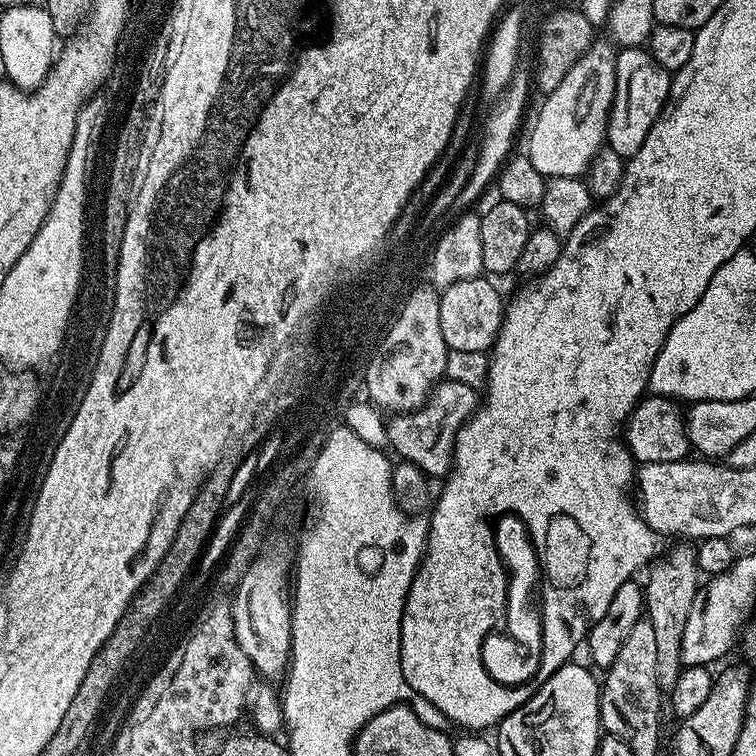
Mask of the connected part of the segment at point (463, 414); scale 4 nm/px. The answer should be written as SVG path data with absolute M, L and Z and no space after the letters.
M441 379L428 395L422 410L401 412L387 421L391 451L396 451L401 461L420 468L425 477L447 477L452 471L452 451L458 430L476 413L477 407L477 389L466 386L466 382Z

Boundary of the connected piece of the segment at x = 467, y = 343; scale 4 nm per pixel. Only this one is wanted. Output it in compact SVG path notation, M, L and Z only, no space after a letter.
M483 275L454 282L439 293L438 318L442 322L442 338L450 350L478 350L488 352L496 343L500 323L504 320L505 301L500 292Z

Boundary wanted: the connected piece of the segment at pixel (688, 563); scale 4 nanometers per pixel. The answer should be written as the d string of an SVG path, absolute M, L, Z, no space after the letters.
M676 542L667 549L663 558L657 559L647 569L648 584L643 585L646 619L654 626L658 649L658 686L671 690L680 677L682 654L682 630L686 630L686 618L690 618L690 606L702 584L702 573L697 564L697 549L688 542Z

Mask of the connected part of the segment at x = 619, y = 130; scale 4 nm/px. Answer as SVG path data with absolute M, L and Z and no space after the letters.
M647 47L620 48L616 52L616 93L608 115L606 137L607 147L612 148L614 154L625 158L638 154L642 142L646 142L646 134L650 134L650 126L654 126L665 102L668 101L671 85L670 73L658 66L658 62L654 62Z

